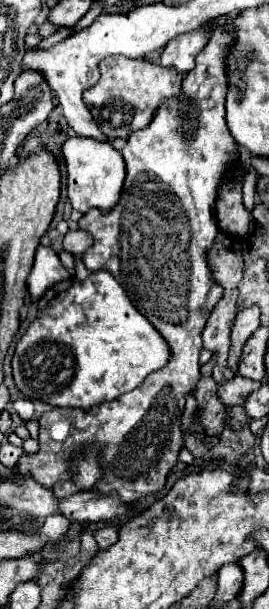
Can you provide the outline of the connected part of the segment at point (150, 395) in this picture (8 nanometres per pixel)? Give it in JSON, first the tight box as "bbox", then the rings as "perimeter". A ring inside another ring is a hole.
{"bbox":[16,29,240,503],"perimeter":[[[216,29],[212,33],[208,45],[196,57],[196,67],[190,73],[186,73],[182,81],[182,95],[158,107],[152,123],[140,131],[132,131],[132,135],[128,137],[122,149],[122,157],[126,161],[126,179],[114,209],[110,209],[108,213],[100,209],[92,209],[84,213],[84,217],[78,221],[80,229],[84,229],[94,237],[94,245],[90,247],[90,251],[84,253],[86,269],[88,271],[106,269],[118,279],[118,283],[124,287],[134,307],[166,339],[170,347],[170,361],[162,369],[150,373],[134,391],[124,393],[122,397],[110,403],[102,403],[90,409],[60,407],[40,417],[40,435],[38,435],[40,449],[36,453],[24,453],[16,469],[24,477],[34,479],[46,489],[52,489],[56,481],[74,479],[72,455],[84,445],[96,445],[100,449],[102,479],[94,483],[92,491],[102,495],[116,493],[122,503],[134,503],[150,493],[164,489],[166,477],[178,461],[178,453],[184,445],[180,421],[186,405],[186,395],[194,391],[200,379],[200,363],[198,363],[198,355],[202,351],[200,335],[214,305],[220,301],[224,293],[222,285],[216,283],[212,277],[212,269],[208,265],[208,251],[218,233],[216,213],[214,213],[218,189],[230,179],[230,165],[236,165],[240,161],[238,145],[232,139],[224,121],[224,103],[226,103],[226,91],[228,91],[226,59],[234,39],[236,39],[236,33],[232,31]],[[182,117],[198,119],[198,121],[190,121],[190,125],[196,127],[192,133],[184,131]]]}

